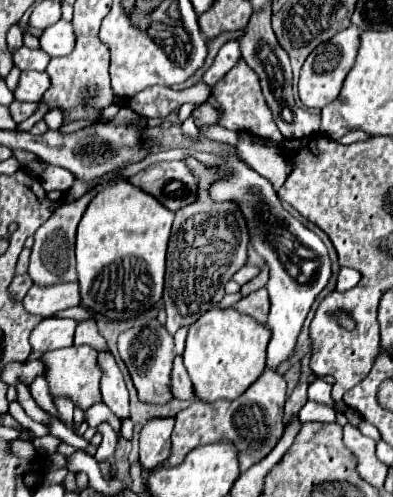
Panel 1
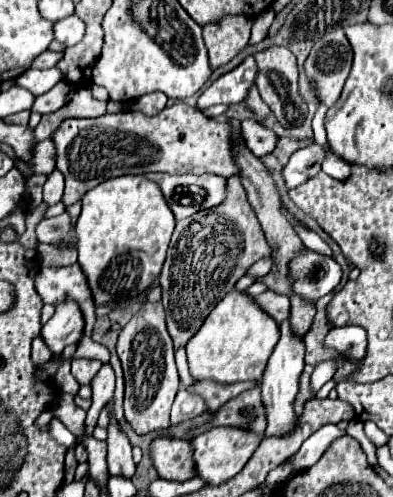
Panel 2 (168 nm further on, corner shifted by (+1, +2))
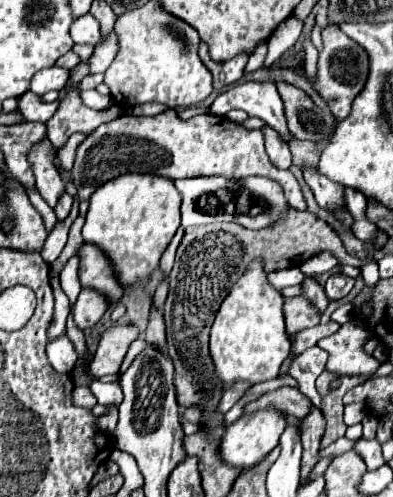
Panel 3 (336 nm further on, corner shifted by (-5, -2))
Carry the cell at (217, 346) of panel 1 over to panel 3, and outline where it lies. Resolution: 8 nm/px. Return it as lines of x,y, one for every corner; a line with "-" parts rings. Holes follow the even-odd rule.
261,259
253,261
245,275
233,285
225,301
221,303
215,323
211,327
209,351
215,365
215,373
227,385
245,381
245,383
261,383
275,379
279,375
279,367
283,359
291,351
289,335
285,333
283,319
283,297
277,289
267,283
267,273
263,271

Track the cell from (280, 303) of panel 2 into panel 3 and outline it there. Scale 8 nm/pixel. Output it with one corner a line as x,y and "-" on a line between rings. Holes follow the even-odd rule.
287,297
283,303
287,333
293,335
301,329
319,325
319,313
305,297

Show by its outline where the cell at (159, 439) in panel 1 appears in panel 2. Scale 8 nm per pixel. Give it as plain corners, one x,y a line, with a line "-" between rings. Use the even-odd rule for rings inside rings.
159,437
151,445
151,455
161,479
189,481
197,477
191,441

